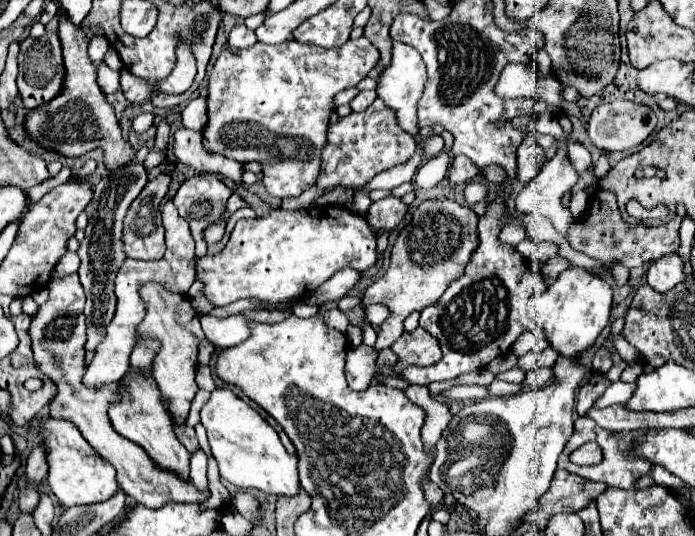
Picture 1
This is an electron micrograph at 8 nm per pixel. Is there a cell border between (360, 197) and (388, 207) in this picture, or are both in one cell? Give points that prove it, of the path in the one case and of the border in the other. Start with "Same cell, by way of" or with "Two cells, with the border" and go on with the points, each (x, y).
Two cells, with the border (366, 215), (368, 213), (369, 206), (372, 204), (372, 202)

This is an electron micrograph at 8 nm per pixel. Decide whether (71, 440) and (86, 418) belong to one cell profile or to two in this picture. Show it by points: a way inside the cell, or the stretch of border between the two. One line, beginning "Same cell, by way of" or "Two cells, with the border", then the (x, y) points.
Two cells, with the border (48, 416), (72, 422), (79, 429), (83, 438), (86, 438), (87, 442), (116, 470), (120, 489)

